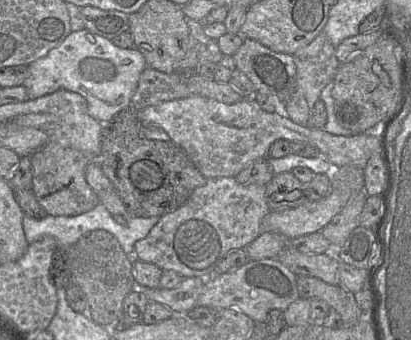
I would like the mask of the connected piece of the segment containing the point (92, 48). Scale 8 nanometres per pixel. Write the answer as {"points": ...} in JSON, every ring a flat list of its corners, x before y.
{"points":[[84,28,72,31,46,56,30,63,23,86,30,100,58,90,76,92,86,99,88,113,96,120,106,122,121,110,131,107,132,95,146,67,143,54,136,48,117,47,107,38]]}

